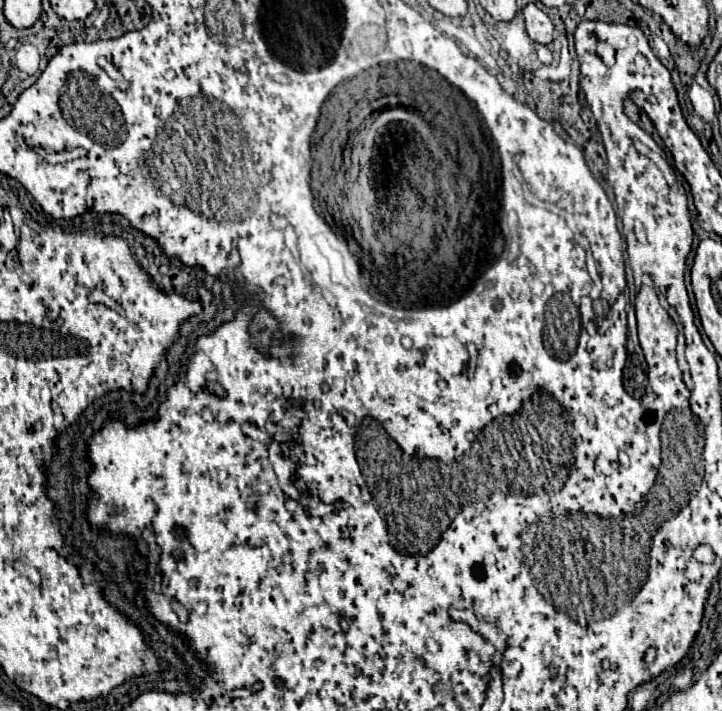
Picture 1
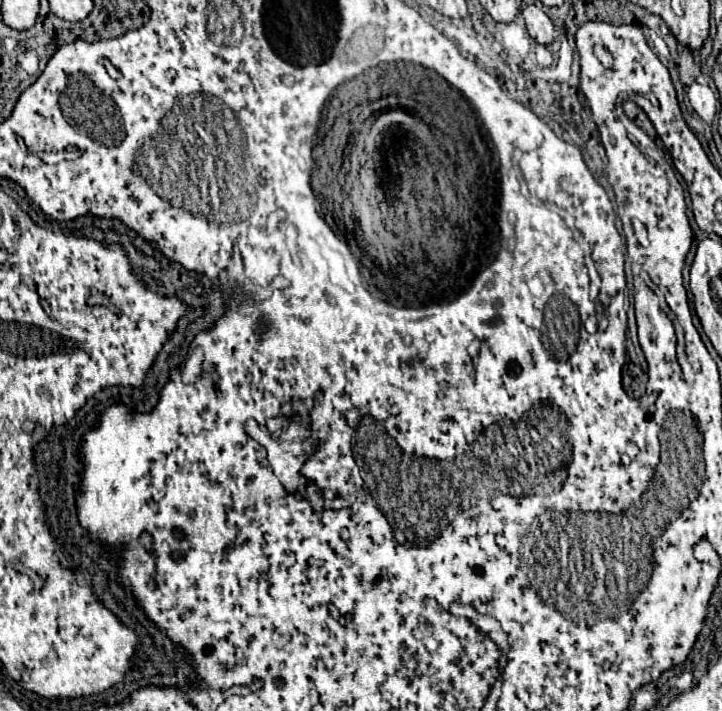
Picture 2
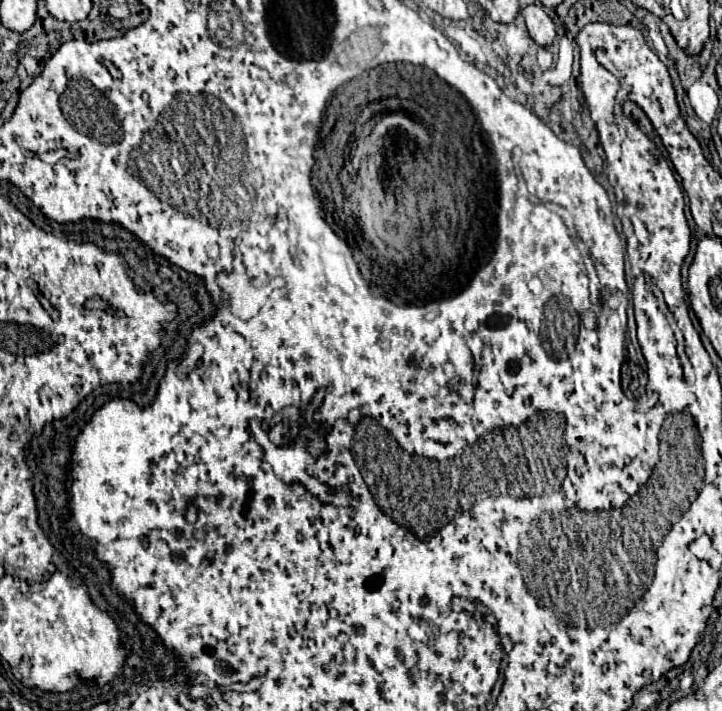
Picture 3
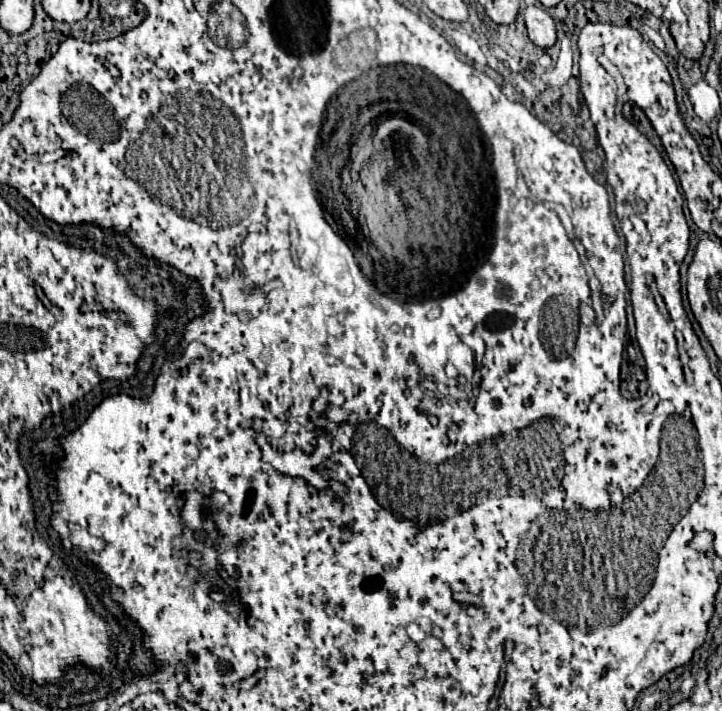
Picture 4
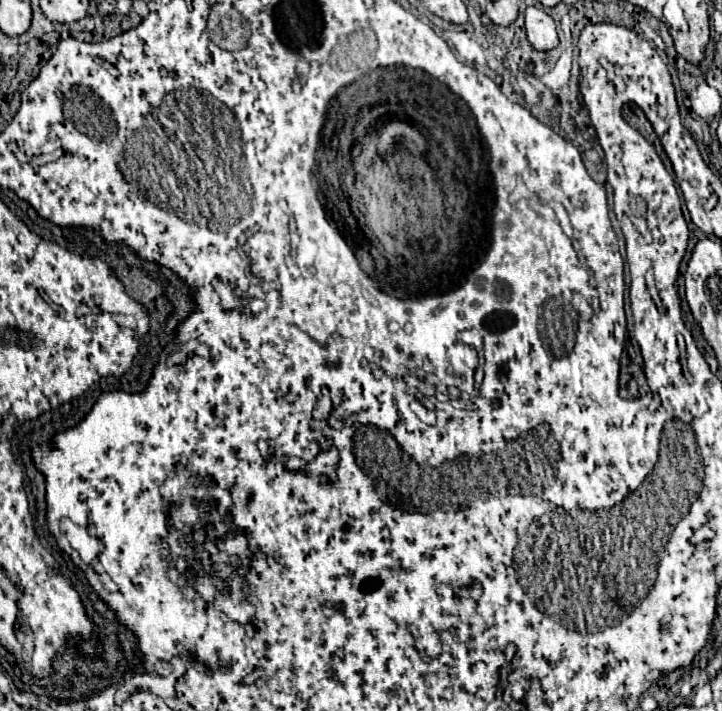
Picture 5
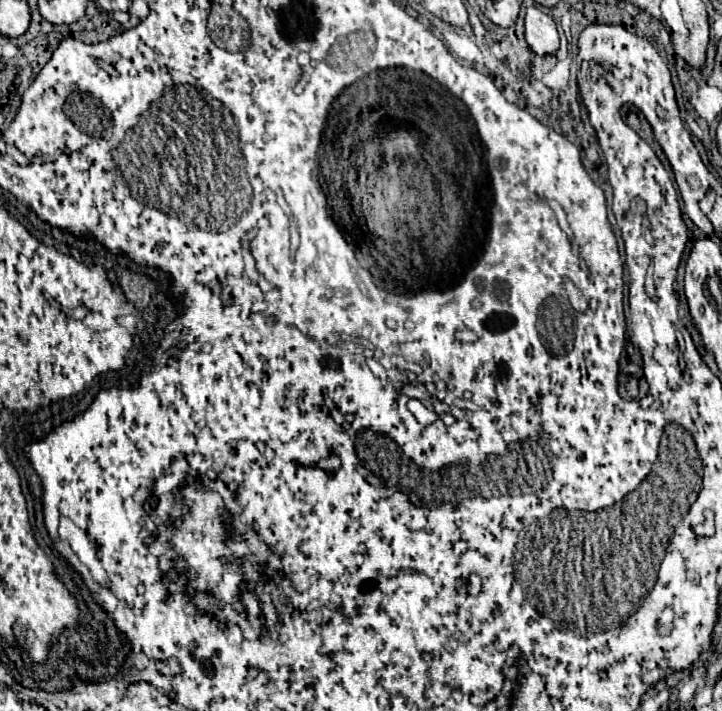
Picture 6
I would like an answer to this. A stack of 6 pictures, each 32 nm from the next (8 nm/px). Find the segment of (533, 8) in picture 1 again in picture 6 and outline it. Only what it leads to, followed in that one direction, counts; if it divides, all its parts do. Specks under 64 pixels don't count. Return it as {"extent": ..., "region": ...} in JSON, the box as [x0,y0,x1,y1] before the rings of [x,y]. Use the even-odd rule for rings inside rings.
{"extent":[524,6,560,56],"region":[[[536,6],[526,8],[526,32],[524,38],[530,50],[538,56],[554,54],[560,48],[560,36],[556,30],[554,20],[538,10]]]}

